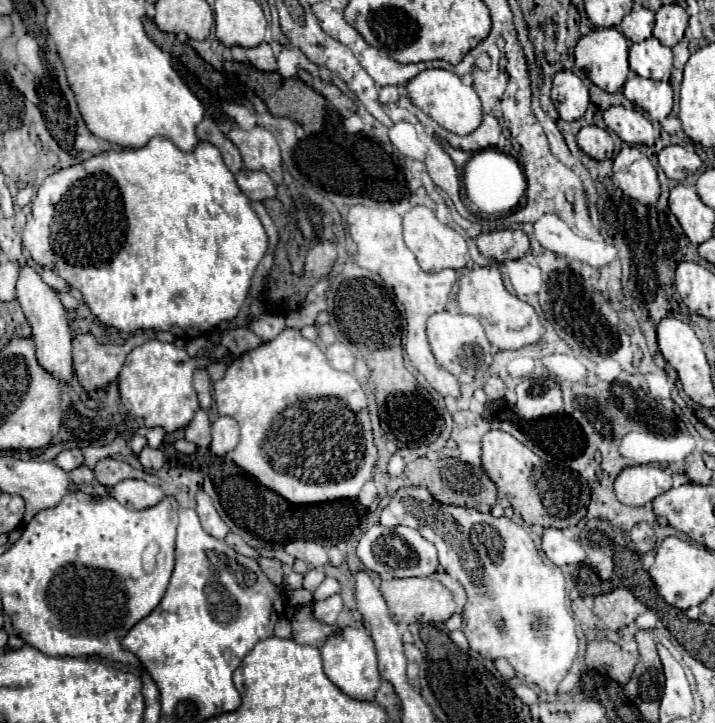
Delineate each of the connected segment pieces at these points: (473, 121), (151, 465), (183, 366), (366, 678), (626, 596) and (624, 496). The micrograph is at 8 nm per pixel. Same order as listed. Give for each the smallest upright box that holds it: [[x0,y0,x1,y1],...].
[[406,70,482,134],[138,446,166,470],[118,340,202,432],[322,628,382,700],[594,586,646,630],[614,466,672,506]]

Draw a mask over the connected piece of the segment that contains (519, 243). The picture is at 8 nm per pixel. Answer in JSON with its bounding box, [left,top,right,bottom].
[476,230,530,262]

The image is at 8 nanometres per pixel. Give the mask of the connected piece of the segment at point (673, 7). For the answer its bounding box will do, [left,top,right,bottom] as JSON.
[654,4,688,48]

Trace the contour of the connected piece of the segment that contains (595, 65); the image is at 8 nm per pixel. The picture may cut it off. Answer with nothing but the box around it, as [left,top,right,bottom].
[574,28,628,92]

